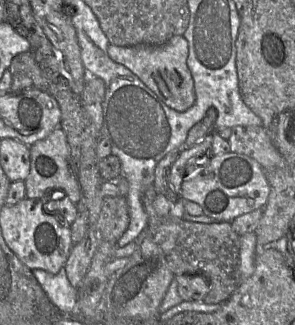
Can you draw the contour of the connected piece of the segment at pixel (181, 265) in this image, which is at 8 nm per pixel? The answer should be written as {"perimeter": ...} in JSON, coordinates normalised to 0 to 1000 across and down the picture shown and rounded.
{"perimeter":[[[607,462],[573,468],[536,498],[522,529],[519,575],[502,582],[485,600],[485,634],[502,658],[498,708],[549,766],[590,846],[692,843],[712,862],[712,892],[688,929],[702,935],[756,932],[817,871],[817,745],[814,726],[790,708],[783,683],[695,689],[644,683],[600,668],[542,668],[519,631],[536,594],[553,597],[583,622],[597,622],[614,609],[607,591],[586,582],[576,554],[576,526],[603,477]]]}

